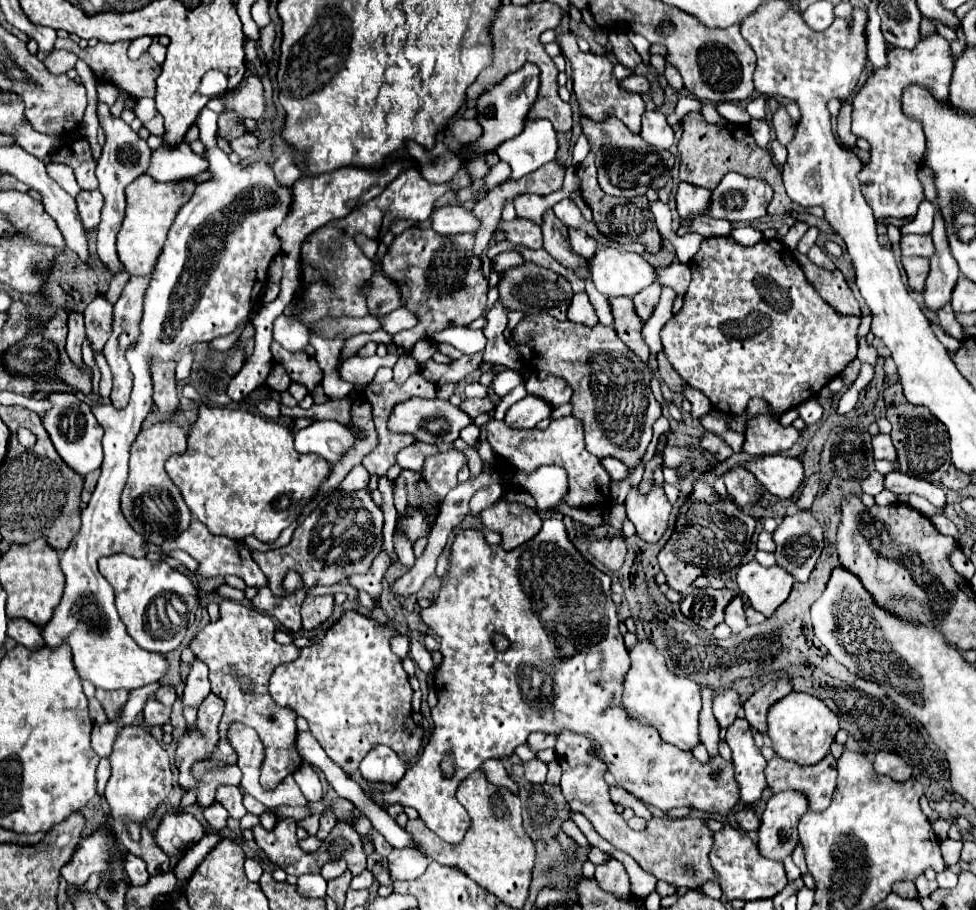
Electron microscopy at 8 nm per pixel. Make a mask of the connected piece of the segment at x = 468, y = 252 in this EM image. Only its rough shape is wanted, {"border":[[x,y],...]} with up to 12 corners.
{"border":[[473,234],[395,236],[381,270],[419,320],[411,352],[487,310]]}

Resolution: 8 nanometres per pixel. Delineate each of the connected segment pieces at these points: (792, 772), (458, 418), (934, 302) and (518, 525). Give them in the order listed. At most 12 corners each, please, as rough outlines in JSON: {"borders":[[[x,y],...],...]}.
{"borders":[[[777,756],[765,776],[773,794],[803,790],[821,812],[835,792],[837,760],[813,766]],[[411,398],[389,428],[451,444],[473,420],[449,400]],[[935,214],[925,294],[927,308],[937,312],[959,278],[945,220]],[[499,500],[481,512],[483,528],[513,550],[541,530],[535,510]]]}

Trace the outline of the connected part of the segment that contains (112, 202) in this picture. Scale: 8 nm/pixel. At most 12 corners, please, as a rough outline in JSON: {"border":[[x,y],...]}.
{"border":[[99,102],[107,136],[95,170],[105,196],[97,256],[125,272],[115,236],[125,216],[125,186],[149,168],[151,148]]}

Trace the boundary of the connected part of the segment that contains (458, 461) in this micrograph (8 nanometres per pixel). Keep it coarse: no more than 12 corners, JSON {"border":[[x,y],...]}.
{"border":[[455,448],[425,460],[421,476],[439,500],[455,488],[465,456]]}

